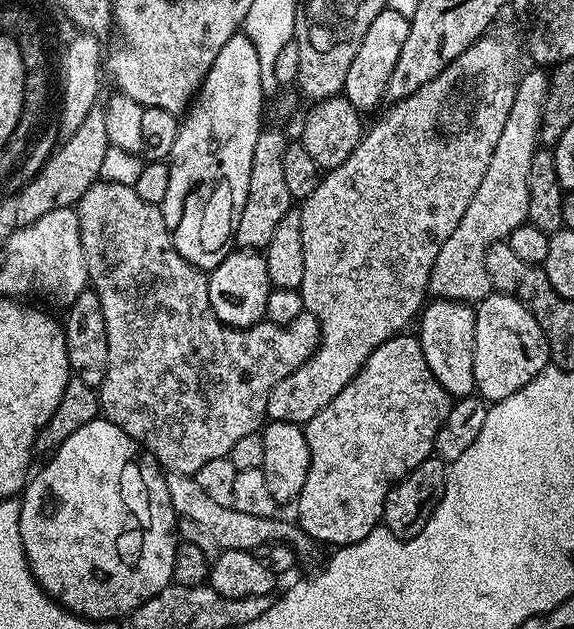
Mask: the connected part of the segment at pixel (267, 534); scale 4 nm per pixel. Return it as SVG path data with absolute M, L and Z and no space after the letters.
M166 474L168 496L172 500L172 508L178 518L193 520L205 534L216 540L219 551L249 550L260 548L260 544L269 542L284 542L291 547L295 555L302 556L312 547L312 540L302 531L301 526L293 521L281 522L278 516L265 518L264 516L248 516L248 512L240 512L235 506L216 504L200 489L200 484L189 474Z

